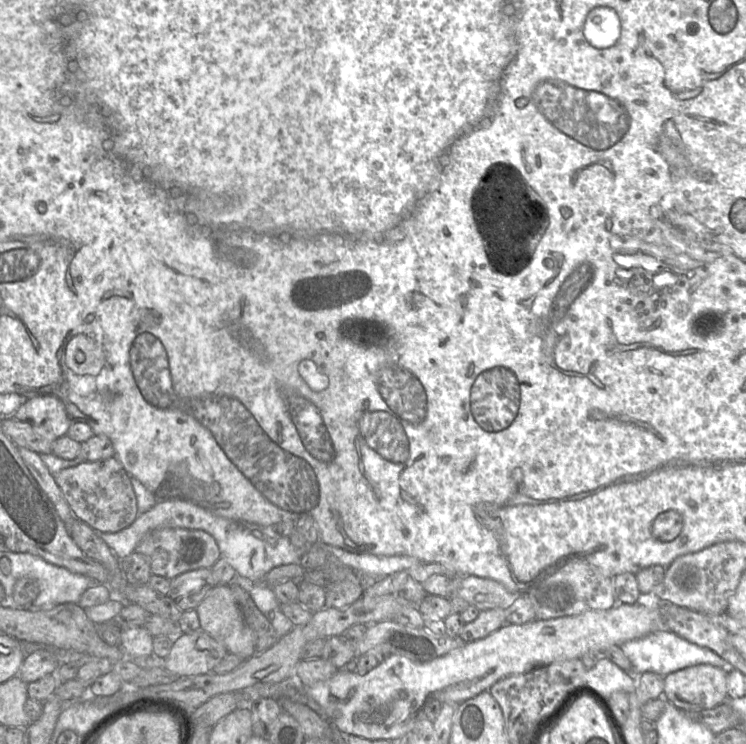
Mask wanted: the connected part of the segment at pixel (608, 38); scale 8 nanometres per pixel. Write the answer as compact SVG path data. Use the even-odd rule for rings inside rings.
M595 7L588 13L584 24L584 35L591 46L598 49L612 47L621 33L620 18L611 7Z

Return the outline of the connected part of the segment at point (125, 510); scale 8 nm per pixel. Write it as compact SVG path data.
M115 458L82 462L54 475L73 514L97 533L116 533L131 525L138 516L131 476Z

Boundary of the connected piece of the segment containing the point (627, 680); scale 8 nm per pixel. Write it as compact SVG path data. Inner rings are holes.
M600 656L592 669L586 671L585 682L606 699L616 691L631 694L637 687L635 675L628 674L609 658L603 656Z

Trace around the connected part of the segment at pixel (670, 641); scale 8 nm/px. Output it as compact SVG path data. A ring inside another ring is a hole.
M668 629L658 630L644 637L629 640L620 647L631 661L635 674L653 672L666 676L698 664L710 664L718 668L730 669L728 663L718 654L689 642Z

